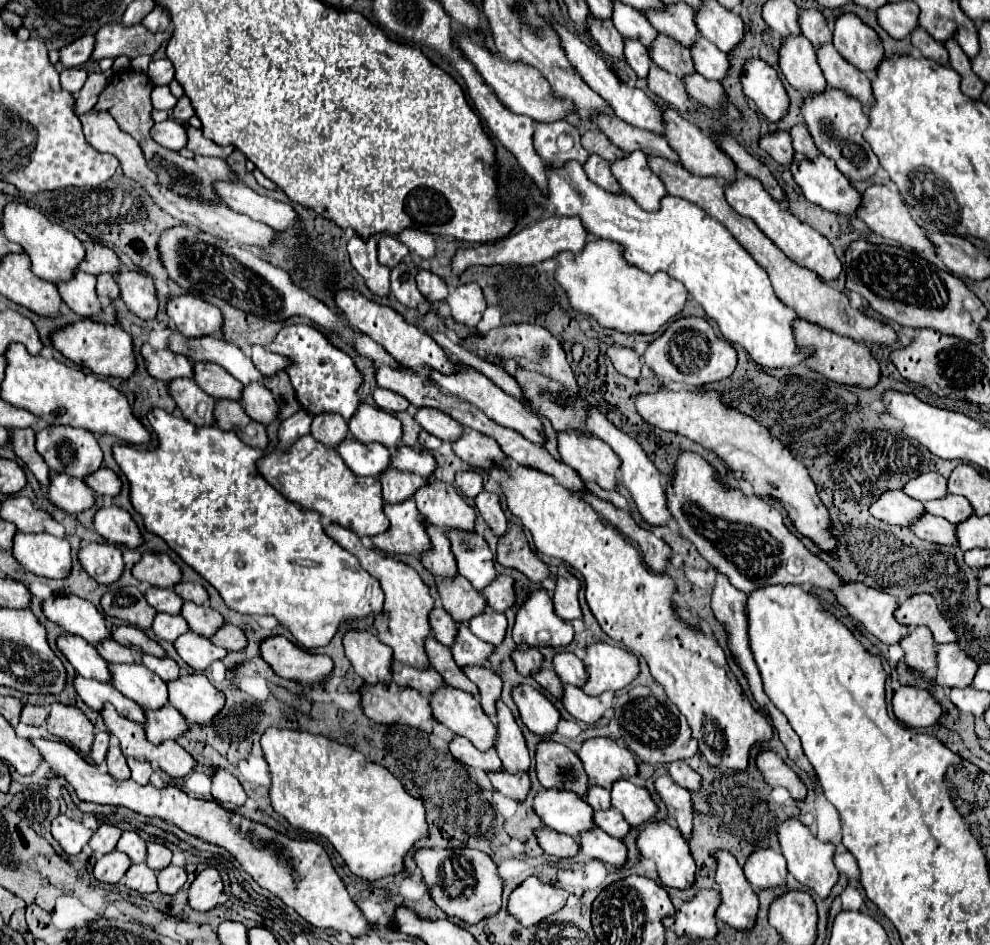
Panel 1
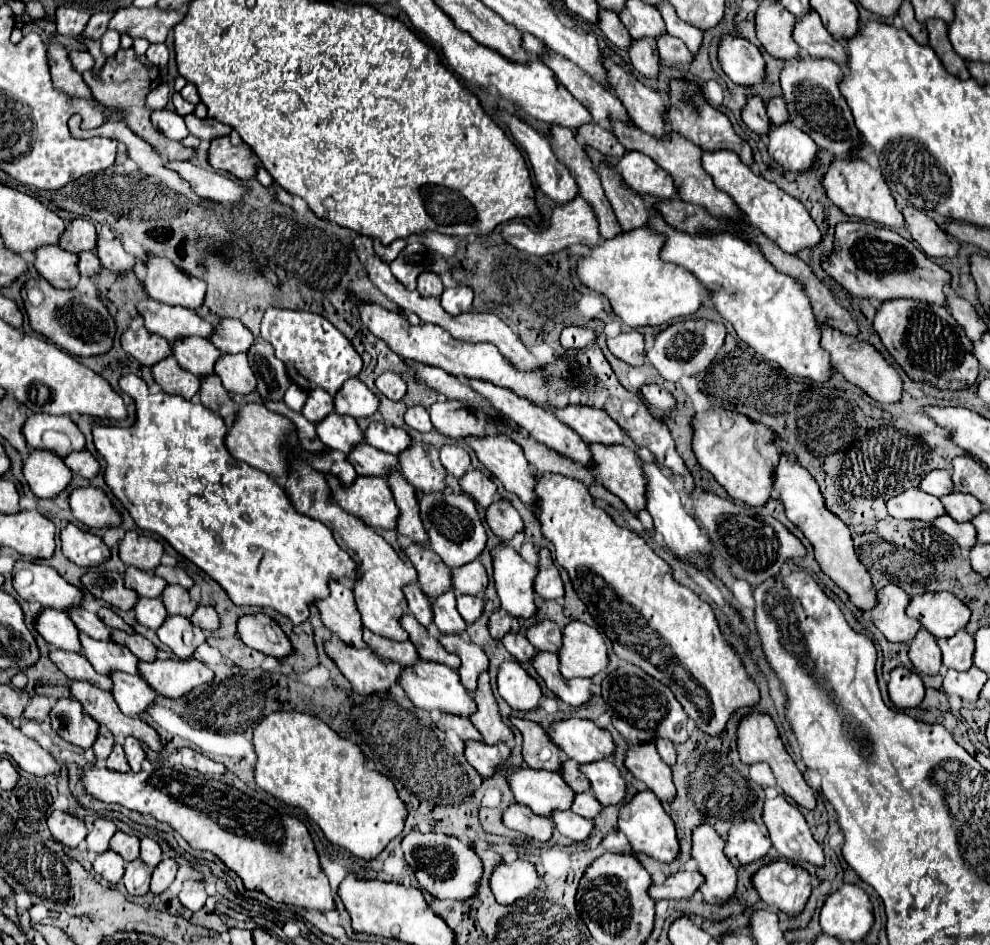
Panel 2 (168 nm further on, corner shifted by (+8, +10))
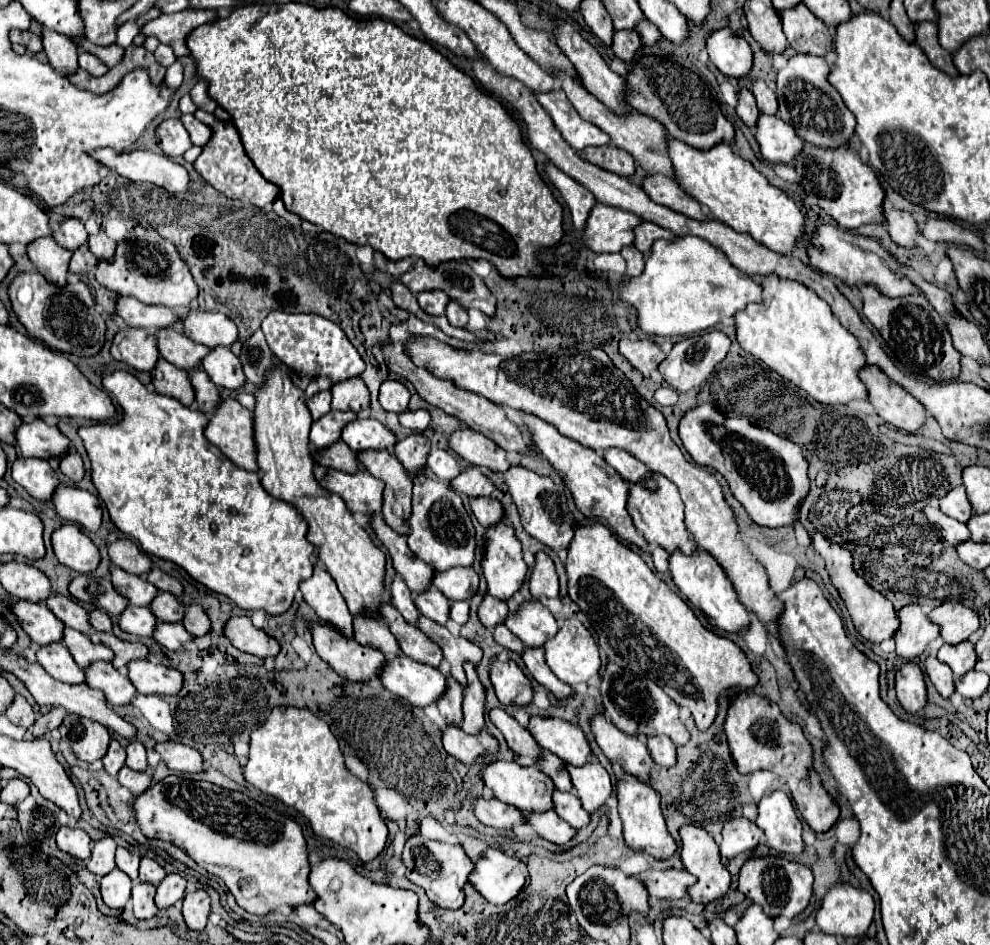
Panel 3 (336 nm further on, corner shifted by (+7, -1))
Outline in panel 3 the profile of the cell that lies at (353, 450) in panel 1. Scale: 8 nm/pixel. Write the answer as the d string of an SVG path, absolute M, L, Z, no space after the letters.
M329 411L327 415L323 415L321 419L317 419L311 427L309 439L317 449L327 449L333 443L337 443L341 439L341 433L345 429L345 425L349 425L353 419L357 419L357 415L353 415L353 411Z

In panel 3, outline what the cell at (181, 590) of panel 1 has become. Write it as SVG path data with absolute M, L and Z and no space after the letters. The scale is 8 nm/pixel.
M151 569L151 573L147 575L147 581L153 583L159 591L173 593L177 599L181 599L181 595L183 595L183 585L175 577L163 573L161 569Z

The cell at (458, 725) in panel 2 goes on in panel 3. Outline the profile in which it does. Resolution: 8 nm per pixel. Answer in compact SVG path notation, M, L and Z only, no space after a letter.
M449 677L449 691L437 701L439 713L441 713L441 717L445 719L445 725L461 727L461 723L463 723L463 713L461 713L463 695L461 695L461 691L463 691L463 689L457 687L457 683L453 683L453 679Z

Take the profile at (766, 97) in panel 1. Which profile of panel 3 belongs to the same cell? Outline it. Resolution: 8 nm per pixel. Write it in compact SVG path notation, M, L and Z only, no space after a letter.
M731 29L713 31L707 37L707 51L711 63L727 77L743 79L751 73L753 53L749 43Z

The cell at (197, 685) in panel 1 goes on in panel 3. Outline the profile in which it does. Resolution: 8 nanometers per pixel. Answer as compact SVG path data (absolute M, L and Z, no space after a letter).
M147 659L129 663L129 679L141 695L177 695L183 687L183 673Z

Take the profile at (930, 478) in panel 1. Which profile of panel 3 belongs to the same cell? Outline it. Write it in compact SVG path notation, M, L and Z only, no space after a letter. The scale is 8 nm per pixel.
M963 485L951 489L945 497L941 497L941 499L939 499L939 509L941 509L945 515L949 515L949 517L953 517L953 519L957 519L957 521L963 521L963 523L965 523L965 521L969 519L969 515L973 513L973 509L969 507L969 499L967 499L967 495L965 495L965 487L963 487Z

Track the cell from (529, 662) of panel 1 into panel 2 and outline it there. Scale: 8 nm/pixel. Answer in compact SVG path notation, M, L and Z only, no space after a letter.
M494 610L492 616L488 618L488 630L492 634L492 638L500 640L502 636L506 636L508 632L518 632L518 620L508 616L508 612L502 610Z

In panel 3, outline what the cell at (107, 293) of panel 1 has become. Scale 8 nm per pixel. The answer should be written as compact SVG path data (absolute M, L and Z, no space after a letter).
M79 247L73 257L71 257L71 265L69 271L75 275L87 275L91 269L97 267L97 259L93 259L93 253L89 251L89 247Z

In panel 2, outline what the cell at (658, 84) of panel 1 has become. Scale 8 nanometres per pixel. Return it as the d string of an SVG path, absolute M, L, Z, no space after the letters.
M644 38L644 40L634 40L632 48L628 48L632 66L644 74L646 78L654 78L658 74L658 52L656 52L656 40L654 38Z

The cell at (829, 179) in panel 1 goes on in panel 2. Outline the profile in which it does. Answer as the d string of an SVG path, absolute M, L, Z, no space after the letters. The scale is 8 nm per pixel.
M792 122L772 124L768 130L768 154L784 168L804 172L814 166L818 146Z

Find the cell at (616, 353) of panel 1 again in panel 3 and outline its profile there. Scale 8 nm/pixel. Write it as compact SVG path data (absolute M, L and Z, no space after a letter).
M623 339L619 341L619 353L643 375L649 377L649 373L653 369L659 367L659 363L665 359L665 353L647 339L637 339L637 341L629 341Z

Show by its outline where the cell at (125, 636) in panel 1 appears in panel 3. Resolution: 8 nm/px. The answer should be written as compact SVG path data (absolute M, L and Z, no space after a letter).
M93 609L93 611L89 613L89 623L91 623L93 629L97 629L97 631L111 631L111 629L113 629L113 623L111 623L109 615L103 613L103 611L99 611L99 609Z

